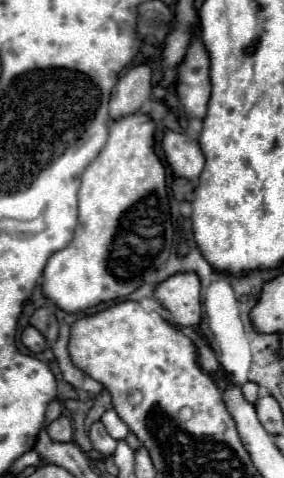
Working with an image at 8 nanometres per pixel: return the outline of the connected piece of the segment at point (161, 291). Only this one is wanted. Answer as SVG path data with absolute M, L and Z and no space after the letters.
M175 273L169 279L161 281L153 297L161 303L171 315L177 327L187 327L197 331L203 319L201 309L201 281L197 273Z

